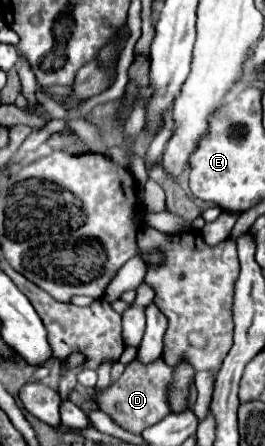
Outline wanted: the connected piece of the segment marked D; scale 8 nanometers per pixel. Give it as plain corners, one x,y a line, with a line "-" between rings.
134,358
120,380
108,386
104,392
96,392
98,406
108,412
122,428
148,428
156,422
160,422
164,416
168,416
168,404
166,404
166,386
172,378
172,368
164,362
164,358
156,358
150,364
142,364
138,358

